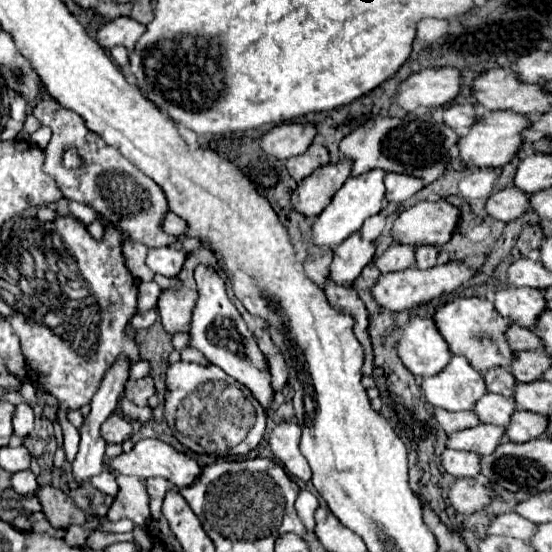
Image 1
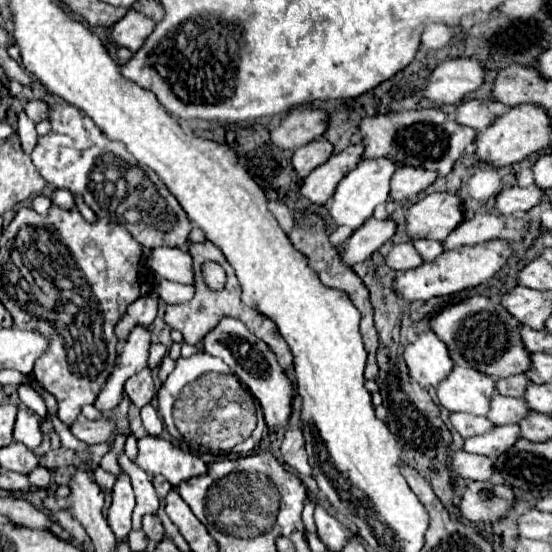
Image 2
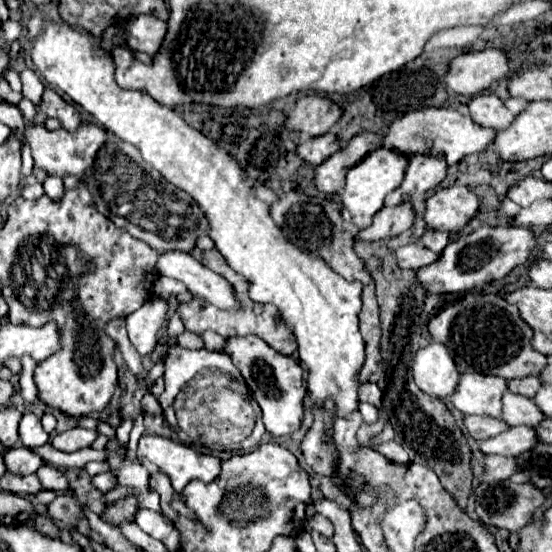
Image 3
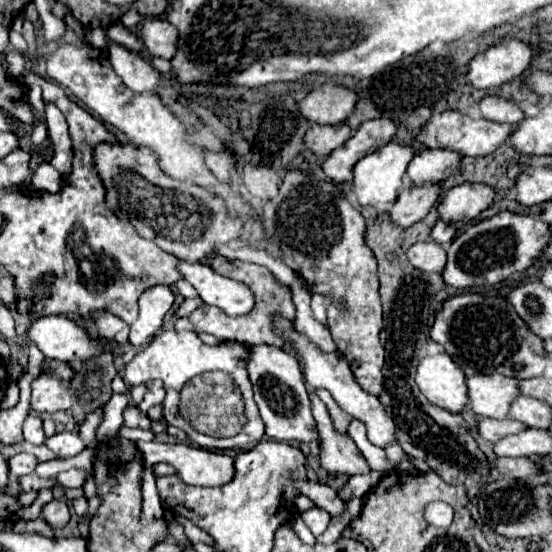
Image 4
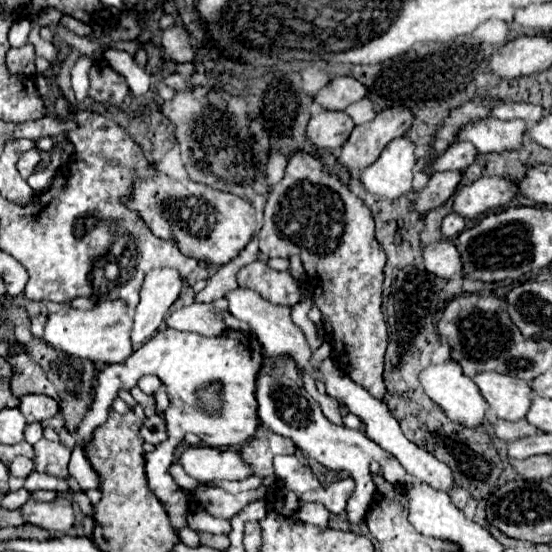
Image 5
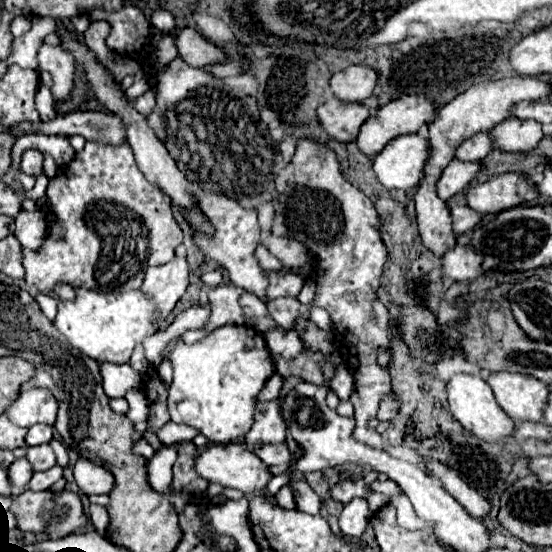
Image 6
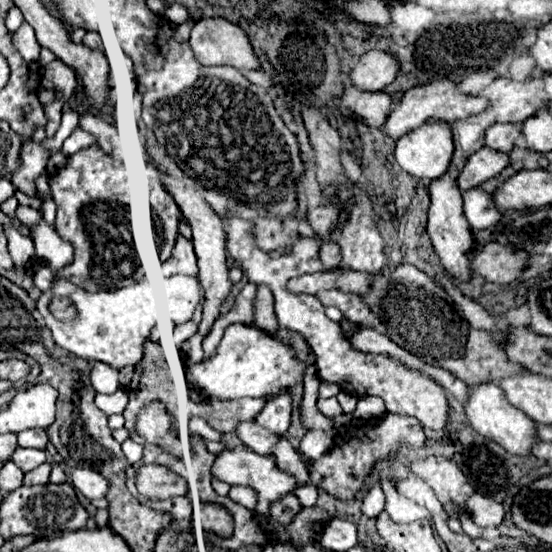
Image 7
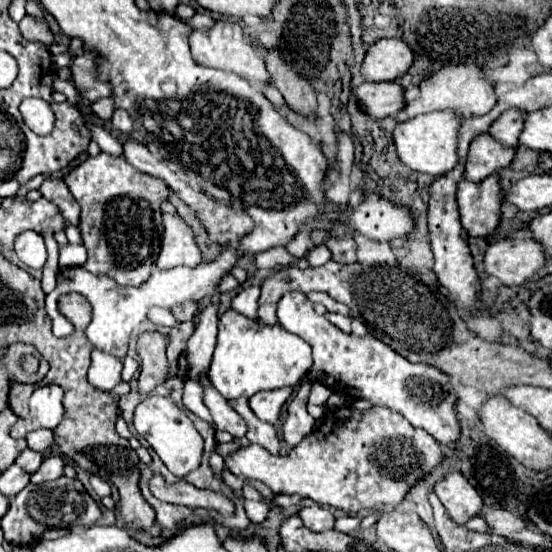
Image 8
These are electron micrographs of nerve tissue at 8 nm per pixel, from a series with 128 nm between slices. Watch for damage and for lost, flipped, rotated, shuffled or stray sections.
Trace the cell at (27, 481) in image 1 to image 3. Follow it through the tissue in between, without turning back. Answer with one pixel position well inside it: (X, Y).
(52, 480)

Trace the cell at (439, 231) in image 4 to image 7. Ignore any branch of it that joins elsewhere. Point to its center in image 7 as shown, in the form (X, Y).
(481, 214)

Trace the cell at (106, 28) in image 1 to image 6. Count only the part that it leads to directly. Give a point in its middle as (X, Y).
(198, 53)

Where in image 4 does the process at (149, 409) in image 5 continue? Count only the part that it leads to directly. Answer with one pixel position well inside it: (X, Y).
(133, 419)

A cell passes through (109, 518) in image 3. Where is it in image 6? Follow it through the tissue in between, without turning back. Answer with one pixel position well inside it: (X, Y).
(9, 319)

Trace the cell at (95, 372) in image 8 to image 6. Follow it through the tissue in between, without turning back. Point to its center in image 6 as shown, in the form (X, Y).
(117, 380)

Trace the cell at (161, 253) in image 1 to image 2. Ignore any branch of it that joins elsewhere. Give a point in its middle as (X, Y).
(169, 264)

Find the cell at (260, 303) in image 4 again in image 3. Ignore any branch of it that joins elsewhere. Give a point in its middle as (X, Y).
(262, 320)

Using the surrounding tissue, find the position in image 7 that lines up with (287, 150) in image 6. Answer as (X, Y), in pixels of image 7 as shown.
(294, 148)

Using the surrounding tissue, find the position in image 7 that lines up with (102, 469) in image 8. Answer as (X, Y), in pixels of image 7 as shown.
(96, 470)

